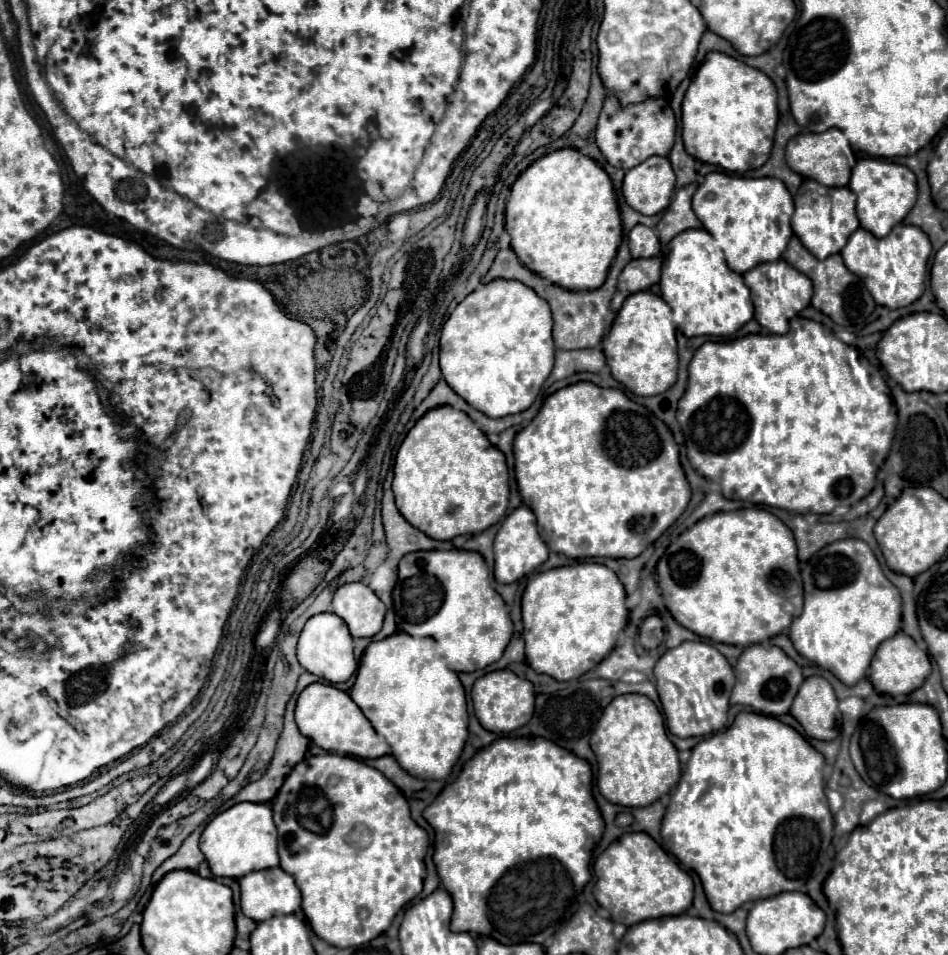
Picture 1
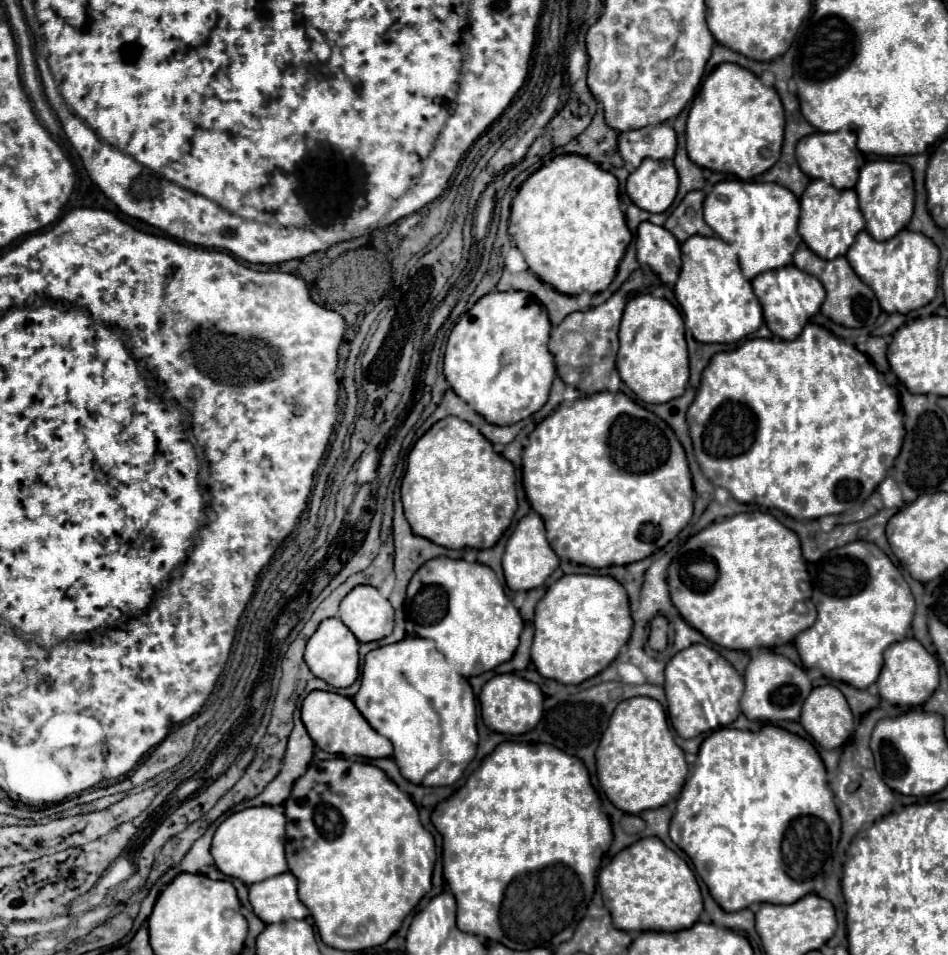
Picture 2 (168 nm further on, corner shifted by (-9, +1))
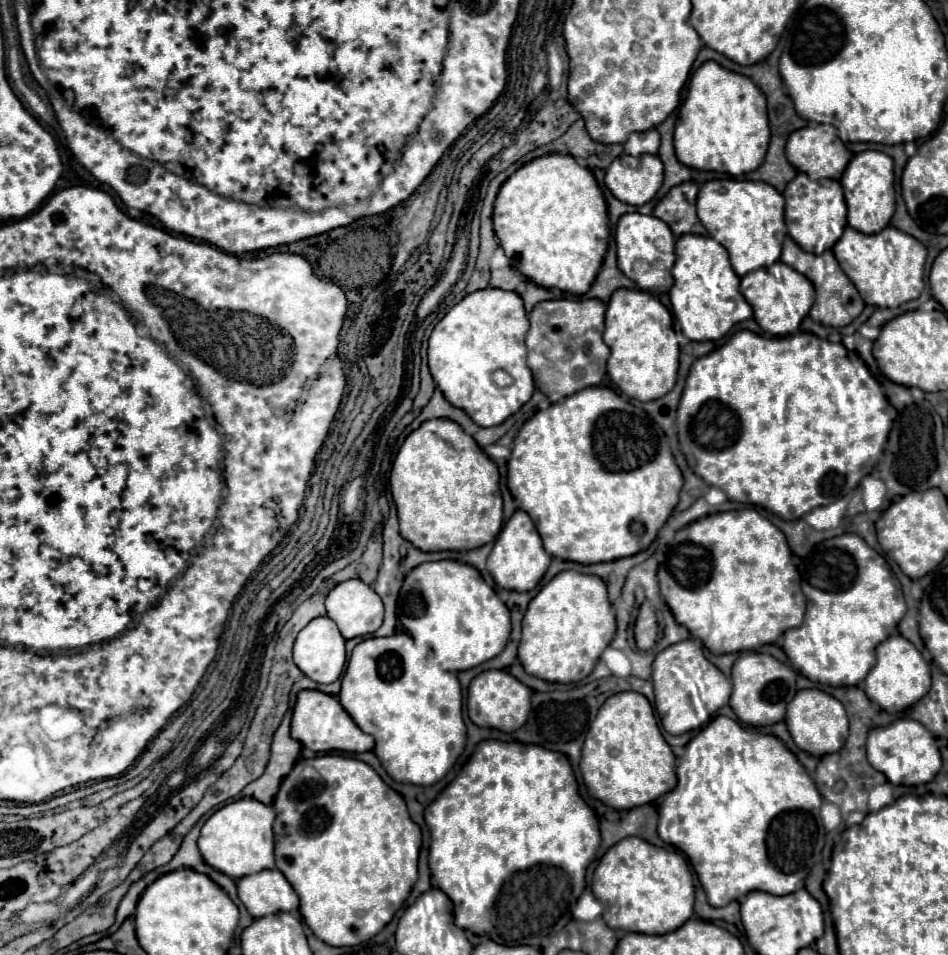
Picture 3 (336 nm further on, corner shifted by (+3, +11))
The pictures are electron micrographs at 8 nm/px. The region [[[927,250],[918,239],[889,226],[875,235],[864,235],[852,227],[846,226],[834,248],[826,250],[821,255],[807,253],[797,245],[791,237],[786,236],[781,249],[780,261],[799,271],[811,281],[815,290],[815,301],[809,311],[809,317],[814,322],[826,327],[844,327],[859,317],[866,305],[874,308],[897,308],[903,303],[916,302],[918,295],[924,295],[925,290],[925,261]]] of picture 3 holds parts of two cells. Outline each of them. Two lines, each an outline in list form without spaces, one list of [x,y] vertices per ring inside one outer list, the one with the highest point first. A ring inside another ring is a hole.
[[[846,226],[831,250],[841,270],[859,291],[865,306],[897,308],[909,301],[916,302],[918,295],[924,295],[926,247],[900,229],[889,226],[875,235],[864,235]]]
[[[786,236],[779,260],[782,263],[787,263],[795,271],[799,271],[814,286],[815,301],[809,311],[809,317],[814,322],[826,327],[844,327],[844,325],[852,323],[863,312],[865,304],[860,297],[859,291],[856,290],[856,287],[853,287],[852,281],[841,270],[840,264],[837,262],[832,250],[826,250],[821,255],[807,253],[791,237]]]

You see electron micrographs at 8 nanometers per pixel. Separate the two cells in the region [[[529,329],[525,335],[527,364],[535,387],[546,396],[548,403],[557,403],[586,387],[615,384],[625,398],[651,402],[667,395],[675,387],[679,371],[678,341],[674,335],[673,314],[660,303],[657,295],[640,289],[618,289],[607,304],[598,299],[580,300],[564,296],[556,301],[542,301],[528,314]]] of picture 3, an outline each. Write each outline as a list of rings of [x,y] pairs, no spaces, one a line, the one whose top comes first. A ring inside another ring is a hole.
[[[618,289],[612,293],[607,303],[605,314],[604,344],[610,349],[610,358],[607,360],[607,378],[611,384],[616,385],[618,393],[625,398],[640,402],[651,402],[667,395],[675,387],[677,372],[679,371],[678,341],[674,335],[675,327],[673,314],[660,303],[657,295],[640,289]]]
[[[564,296],[556,301],[542,301],[534,305],[532,312],[528,314],[529,329],[525,335],[527,364],[536,383],[535,387],[546,396],[548,403],[557,403],[586,387],[606,385],[607,360],[611,353],[603,340],[606,308],[607,304],[598,299],[583,301],[576,297]]]

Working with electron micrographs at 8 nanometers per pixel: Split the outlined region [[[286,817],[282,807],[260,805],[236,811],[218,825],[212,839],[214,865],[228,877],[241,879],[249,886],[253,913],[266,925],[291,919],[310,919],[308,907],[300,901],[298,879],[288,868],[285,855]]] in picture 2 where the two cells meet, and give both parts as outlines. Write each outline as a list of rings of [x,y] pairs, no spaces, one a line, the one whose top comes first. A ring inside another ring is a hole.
[[[272,805],[252,806],[232,813],[218,825],[212,839],[211,853],[215,867],[228,877],[241,879],[247,886],[267,877],[285,873],[289,870],[285,855],[286,823],[282,807],[272,807]]]
[[[290,870],[249,885],[253,913],[266,925],[291,919],[310,919],[308,907],[300,901],[298,879]]]

